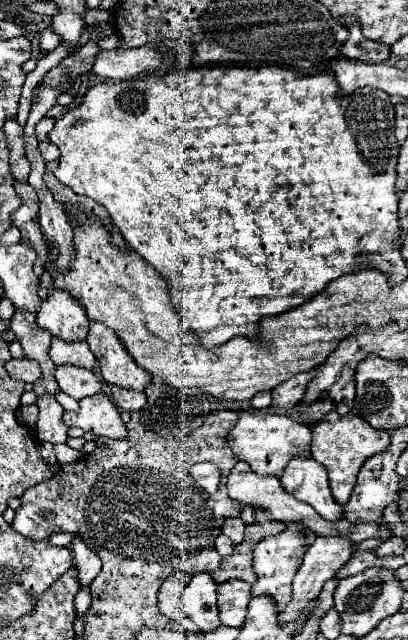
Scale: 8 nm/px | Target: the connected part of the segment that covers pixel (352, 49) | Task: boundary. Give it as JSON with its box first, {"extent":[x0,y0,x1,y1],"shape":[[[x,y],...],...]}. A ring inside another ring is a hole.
{"extent":[340,16,392,62],"shape":[[[344,16],[341,24],[349,30],[348,42],[344,44],[344,48],[340,50],[340,54],[344,54],[346,58],[358,58],[364,62],[384,62],[390,60],[392,56],[392,48],[386,46],[384,42],[374,42],[374,40],[366,40],[362,36],[361,28],[357,25],[355,16]]]}

